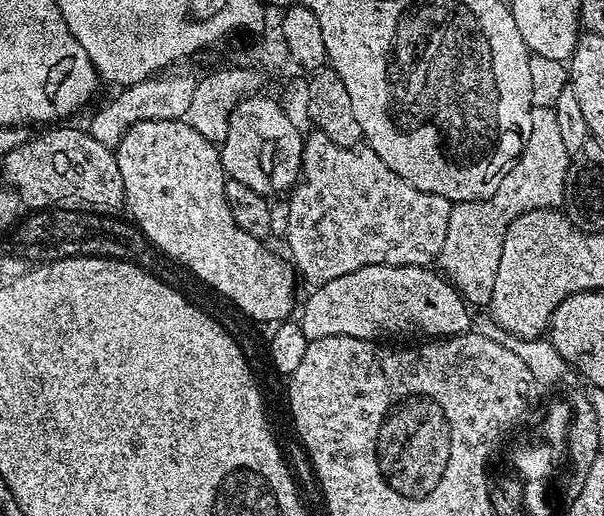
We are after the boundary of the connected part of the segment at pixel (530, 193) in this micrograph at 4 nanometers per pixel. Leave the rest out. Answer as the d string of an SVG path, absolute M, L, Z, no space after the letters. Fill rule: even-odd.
M536 105L530 111L530 123L524 133L522 153L508 171L508 175L504 175L504 183L500 183L500 187L496 187L496 191L487 201L463 201L451 208L448 215L448 235L444 235L444 247L440 251L437 264L442 265L441 272L446 280L462 294L463 301L471 306L489 306L492 283L496 283L496 271L500 267L502 244L506 238L508 227L513 221L517 221L520 215L524 215L528 211L552 209L563 204L566 172L571 160L572 154L564 147L553 108L548 105Z

